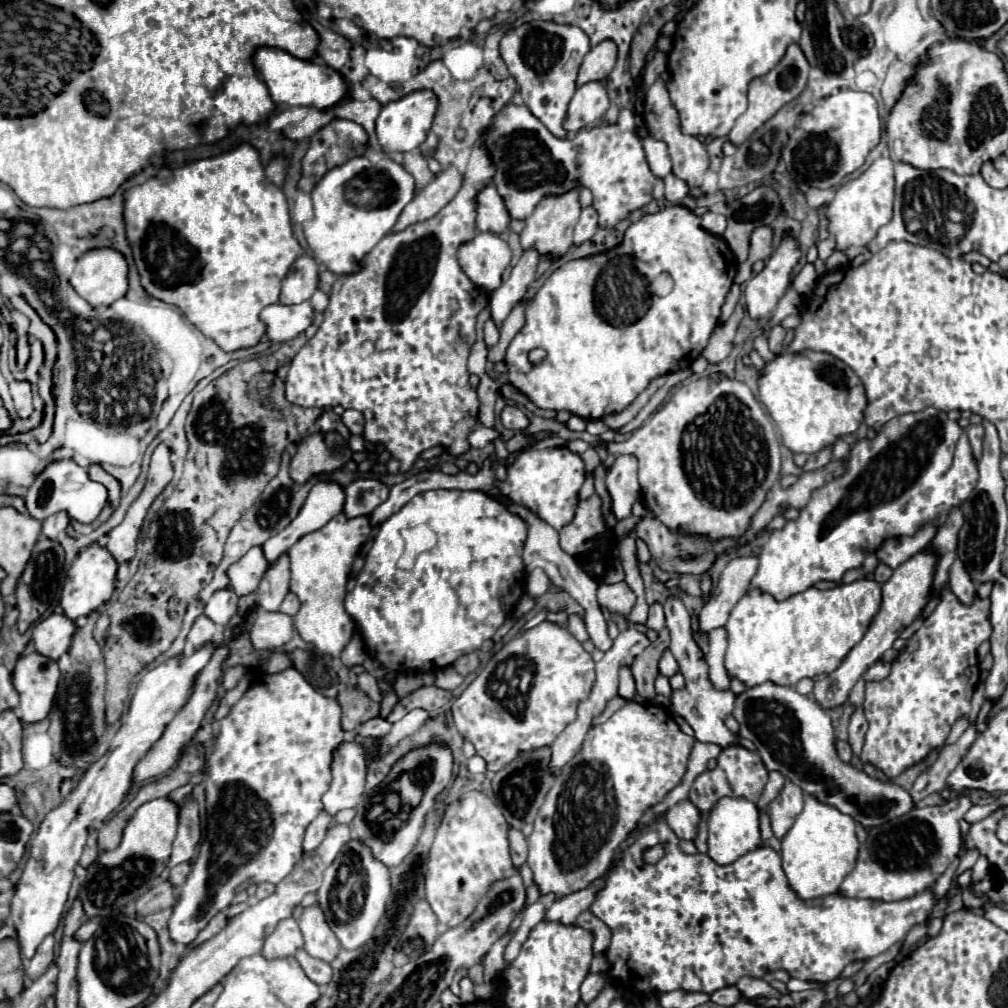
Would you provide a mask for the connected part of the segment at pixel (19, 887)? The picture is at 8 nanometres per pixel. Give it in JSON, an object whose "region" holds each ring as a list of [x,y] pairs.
{"region":[[[207,645],[189,657],[167,659],[159,667],[147,671],[137,683],[131,707],[127,713],[127,723],[121,725],[109,751],[95,761],[79,781],[79,785],[63,799],[59,807],[49,811],[31,841],[31,853],[25,869],[15,883],[11,897],[11,921],[17,929],[17,941],[23,959],[31,959],[37,947],[47,935],[53,935],[61,923],[69,889],[73,883],[73,871],[83,853],[87,831],[95,819],[107,819],[113,811],[121,807],[133,785],[135,765],[147,755],[147,751],[161,739],[167,723],[185,705],[195,675],[209,663],[213,645]]]}

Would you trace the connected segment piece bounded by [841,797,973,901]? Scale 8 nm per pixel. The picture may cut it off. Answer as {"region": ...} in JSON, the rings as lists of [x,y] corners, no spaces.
{"region":[[[957,797],[939,807],[915,807],[895,821],[869,829],[867,843],[861,845],[857,865],[843,881],[841,893],[861,899],[901,901],[931,889],[961,849],[959,817],[963,817],[971,805],[969,797]]]}

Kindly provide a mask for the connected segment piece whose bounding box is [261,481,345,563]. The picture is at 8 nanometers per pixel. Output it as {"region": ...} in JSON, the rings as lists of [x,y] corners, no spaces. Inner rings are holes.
{"region":[[[325,481],[315,483],[299,515],[283,531],[279,531],[275,537],[263,543],[261,549],[265,559],[269,563],[275,563],[275,559],[287,553],[303,535],[321,529],[337,513],[343,511],[343,501],[345,493],[337,483],[325,483]]]}

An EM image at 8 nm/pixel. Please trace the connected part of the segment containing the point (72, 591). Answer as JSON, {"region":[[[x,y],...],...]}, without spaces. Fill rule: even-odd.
{"region":[[[97,543],[89,545],[83,553],[77,555],[77,559],[71,563],[71,567],[67,571],[67,581],[65,581],[63,593],[61,593],[63,613],[71,621],[77,621],[79,617],[87,617],[97,607],[107,603],[115,589],[115,573],[117,573],[117,561],[113,559],[113,555],[105,547],[99,547]]]}

